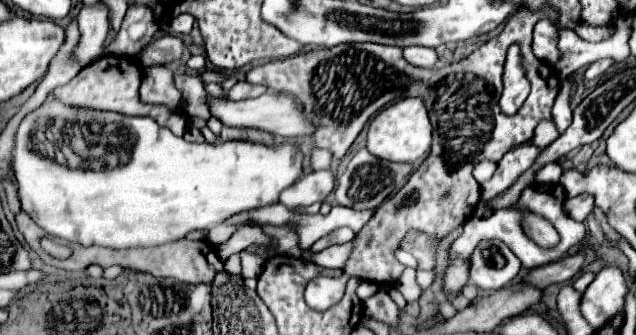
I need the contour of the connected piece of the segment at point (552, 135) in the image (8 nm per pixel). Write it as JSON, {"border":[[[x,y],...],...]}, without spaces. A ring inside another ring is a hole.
{"border":[[[548,119],[548,121],[542,121],[542,123],[538,125],[538,129],[534,131],[532,143],[534,143],[536,147],[548,147],[552,141],[556,141],[558,135],[560,135],[560,133],[558,133],[558,129],[556,129],[556,123],[554,123],[552,119]]]}

